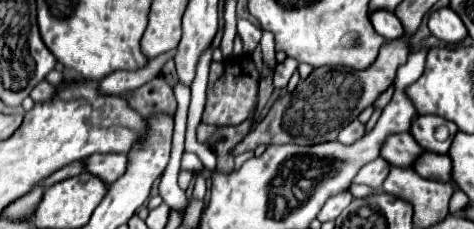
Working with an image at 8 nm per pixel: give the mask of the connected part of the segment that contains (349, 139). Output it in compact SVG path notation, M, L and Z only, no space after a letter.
M354 120L354 122L350 122L340 134L338 134L338 142L342 142L342 144L354 144L356 140L360 140L364 136L364 126L358 122L358 120Z

